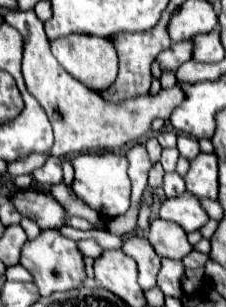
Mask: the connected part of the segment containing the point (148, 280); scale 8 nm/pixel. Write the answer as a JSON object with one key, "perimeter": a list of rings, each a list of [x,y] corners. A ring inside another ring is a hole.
{"perimeter":[[[132,236],[124,242],[122,252],[132,256],[138,264],[138,284],[144,290],[154,288],[156,284],[156,276],[160,270],[160,256],[154,252],[152,244],[146,240],[146,236]]]}

